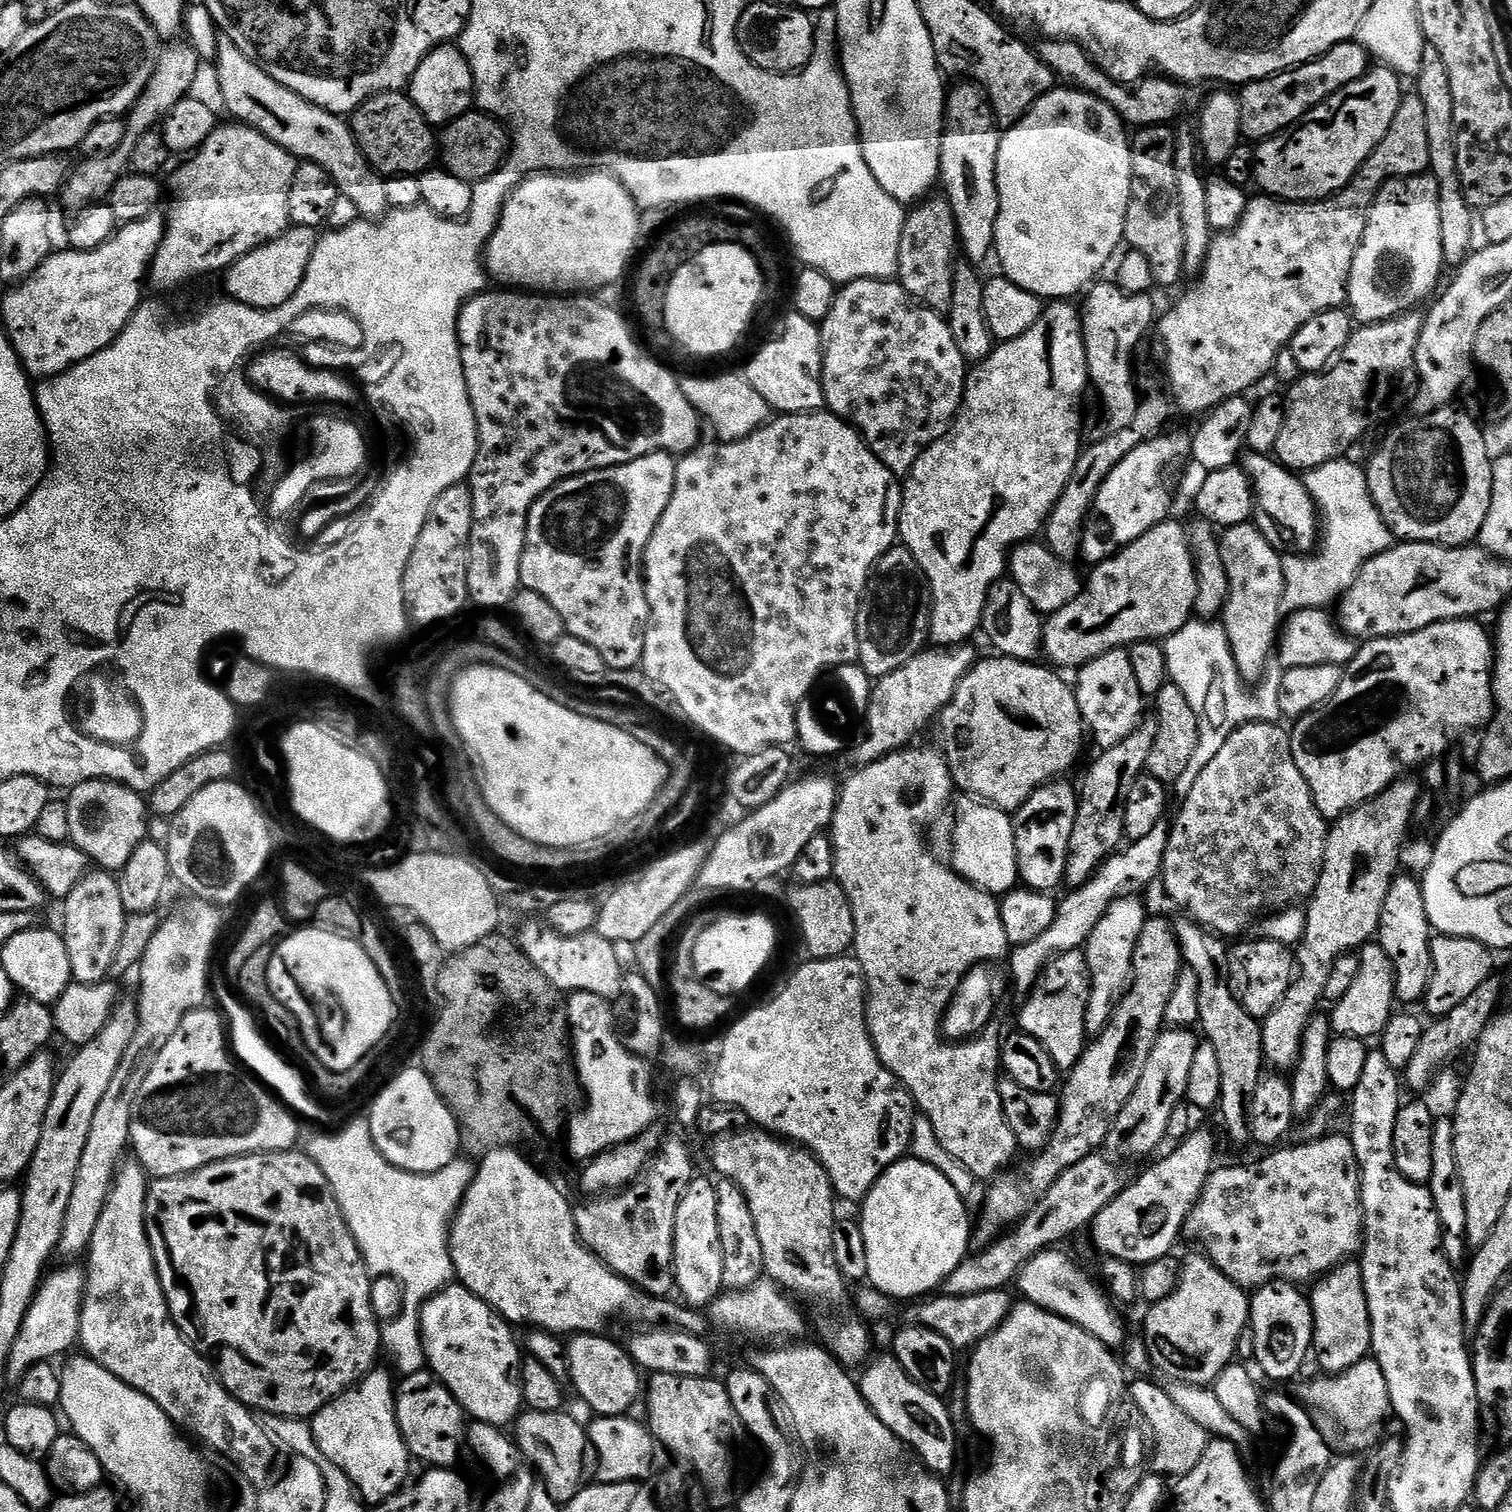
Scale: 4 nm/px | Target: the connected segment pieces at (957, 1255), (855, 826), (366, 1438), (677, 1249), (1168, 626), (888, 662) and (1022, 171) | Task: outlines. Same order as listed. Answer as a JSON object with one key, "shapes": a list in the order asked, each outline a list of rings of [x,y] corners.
{"shapes":[[[[905,1158],[890,1165],[864,1197],[864,1209],[858,1215],[862,1242],[866,1242],[867,1283],[896,1302],[915,1301],[935,1293],[969,1255],[968,1243],[971,1245],[974,1240],[974,1224],[971,1219],[968,1221],[968,1208],[964,1204],[967,1204],[965,1197],[950,1186],[942,1170],[934,1170],[934,1166],[915,1158]]],[[[909,746],[900,749],[899,752],[891,752],[888,756],[883,756],[878,762],[874,762],[865,768],[855,769],[845,784],[839,789],[836,797],[836,813],[832,815],[830,825],[830,835],[832,837],[832,849],[834,850],[834,879],[837,884],[846,890],[846,898],[850,902],[850,910],[854,914],[854,958],[862,966],[864,971],[864,982],[866,985],[866,1015],[868,1018],[868,1033],[874,1042],[874,1050],[878,1054],[880,1061],[896,1075],[896,1079],[912,1096],[913,1105],[928,1119],[930,1126],[934,1126],[934,1134],[938,1134],[938,1142],[942,1142],[942,1147],[946,1149],[946,1154],[958,1158],[970,1174],[976,1176],[977,1181],[988,1182],[1001,1175],[1004,1168],[1018,1153],[1018,1145],[1014,1138],[1014,1130],[1006,1122],[1006,1114],[1002,1110],[1002,1098],[998,1094],[998,1086],[1002,1079],[1002,1069],[1000,1066],[1000,1046],[1001,1037],[995,1036],[991,1030],[977,1035],[975,1038],[961,1040],[959,1042],[946,1042],[942,1035],[942,1025],[944,1023],[944,1012],[956,996],[960,984],[964,981],[964,976],[972,968],[988,966],[991,960],[1000,960],[1009,955],[1010,945],[1006,938],[1006,926],[1002,926],[1002,914],[1000,913],[1000,900],[991,896],[981,888],[975,888],[969,880],[963,880],[955,870],[947,863],[932,857],[932,852],[928,849],[928,844],[924,841],[928,832],[924,824],[927,819],[932,819],[941,808],[950,808],[954,785],[952,775],[948,769],[948,759],[944,756],[939,747],[936,748],[916,748]]],[[[373,1370],[311,1417],[316,1448],[350,1478],[361,1500],[375,1506],[405,1487],[410,1457],[396,1417],[393,1373]]],[[[697,1175],[680,1196],[678,1214],[674,1218],[675,1291],[685,1305],[697,1310],[711,1306],[724,1288],[722,1274],[722,1233],[718,1231],[718,1190],[715,1183]]],[[[1172,523],[1154,525],[1150,531],[1142,534],[1142,538],[1095,565],[1078,598],[1047,617],[1042,652],[1045,657],[1048,656],[1051,665],[1076,670],[1112,649],[1126,648],[1139,640],[1163,641],[1193,619],[1196,610],[1196,563],[1192,560],[1192,549],[1188,547],[1185,525]]],[[[894,546],[878,561],[864,592],[864,600],[860,604],[860,613],[856,629],[858,630],[858,663],[866,670],[866,674],[879,678],[906,666],[919,656],[929,639],[928,623],[932,617],[932,601],[928,591],[928,582],[924,579],[924,571],[918,566],[914,554],[903,546]]],[[[1057,86],[1044,93],[1015,126],[1001,135],[996,167],[1000,209],[994,256],[1004,267],[1003,275],[1022,290],[1052,302],[1072,298],[1075,292],[1083,293],[1099,277],[1096,275],[1107,266],[1108,259],[1110,264],[1117,255],[1116,247],[1121,247],[1124,239],[1126,206],[1132,189],[1132,145],[1129,133],[1124,131],[1124,121],[1107,102],[1088,92]]]]}

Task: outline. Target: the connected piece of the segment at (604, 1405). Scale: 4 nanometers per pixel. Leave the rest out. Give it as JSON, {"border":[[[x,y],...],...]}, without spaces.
{"border":[[[604,1334],[573,1335],[566,1344],[568,1375],[570,1384],[576,1387],[577,1394],[593,1408],[596,1416],[623,1416],[633,1411],[632,1403],[639,1396],[641,1399],[642,1372],[623,1343],[615,1344],[606,1337]]]}

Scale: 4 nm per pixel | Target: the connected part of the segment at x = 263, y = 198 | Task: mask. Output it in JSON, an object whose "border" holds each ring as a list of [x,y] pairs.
{"border":[[[217,126],[214,134],[183,161],[172,180],[172,196],[176,201],[166,212],[164,237],[152,259],[150,284],[160,292],[172,292],[199,276],[223,273],[246,254],[271,240],[277,240],[290,227],[290,186],[294,182],[297,159],[282,146],[247,126]]]}

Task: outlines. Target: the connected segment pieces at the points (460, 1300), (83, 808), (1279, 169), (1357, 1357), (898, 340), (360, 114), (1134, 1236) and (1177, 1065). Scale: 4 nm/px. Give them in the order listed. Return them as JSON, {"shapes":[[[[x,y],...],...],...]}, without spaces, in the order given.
{"shapes":[[[[459,1282],[449,1284],[421,1307],[420,1337],[427,1367],[454,1394],[473,1421],[508,1426],[522,1411],[522,1348],[516,1345],[512,1331],[509,1321]]],[[[87,780],[82,782],[67,793],[66,803],[70,810],[69,841],[78,850],[82,850],[82,854],[86,854],[89,861],[97,869],[119,874],[126,866],[126,862],[130,862],[134,850],[138,850],[138,846],[142,846],[144,841],[149,839],[148,820],[150,821],[150,809],[145,797],[116,780]]],[[[1373,67],[1358,82],[1350,82],[1326,102],[1306,113],[1297,124],[1263,141],[1255,149],[1254,184],[1263,195],[1289,202],[1327,200],[1342,191],[1356,171],[1386,138],[1402,99],[1401,77],[1391,68]]],[[[1355,1259],[1346,1260],[1336,1268],[1331,1268],[1327,1274],[1315,1281],[1310,1288],[1310,1303],[1312,1306],[1312,1352],[1314,1360],[1316,1356],[1317,1362],[1320,1363],[1321,1373],[1344,1372],[1371,1353],[1370,1306],[1366,1302],[1362,1270]]],[[[895,279],[890,280],[855,280],[843,285],[836,293],[830,314],[819,325],[820,345],[824,351],[824,403],[827,411],[851,424],[859,432],[860,437],[868,444],[868,449],[898,478],[907,477],[914,462],[938,438],[942,438],[948,427],[960,413],[960,404],[964,400],[964,383],[968,381],[969,365],[966,363],[962,350],[954,343],[954,334],[950,334],[947,319],[941,313],[932,312],[929,308],[917,306],[904,293],[904,288]]],[[[383,92],[371,96],[363,106],[351,113],[350,127],[372,169],[385,178],[419,177],[420,173],[427,172],[433,167],[437,159],[437,133],[433,125],[429,124],[428,119],[418,110],[411,95],[404,92]]],[[[1193,1130],[1173,1148],[1176,1149],[1165,1160],[1149,1163],[1149,1168],[1133,1184],[1132,1181],[1125,1183],[1114,1202],[1092,1219],[1090,1233],[1101,1257],[1118,1258],[1127,1264],[1143,1266],[1173,1255],[1172,1247],[1176,1239],[1181,1239],[1188,1215],[1217,1163],[1216,1140],[1208,1132]]],[[[1168,1028],[1161,1031],[1150,1050],[1150,1058],[1146,1058],[1146,1066],[1142,1070],[1142,1078],[1138,1078],[1138,1086],[1134,1086],[1134,1094],[1122,1106],[1122,1114],[1114,1118],[1114,1126],[1110,1126],[1110,1134],[1104,1140],[1104,1148],[1109,1157],[1117,1161],[1147,1161],[1152,1151],[1168,1140],[1166,1126],[1170,1122],[1170,1114],[1179,1104],[1185,1103],[1190,1082],[1190,1062],[1194,1062],[1194,1050],[1198,1043],[1195,1031],[1186,1028]]]]}

